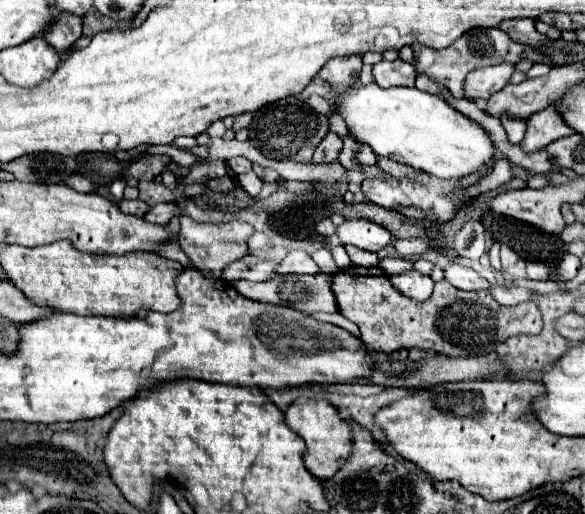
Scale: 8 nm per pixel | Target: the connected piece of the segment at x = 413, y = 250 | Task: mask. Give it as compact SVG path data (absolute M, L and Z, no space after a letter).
M399 239L399 241L393 241L393 245L395 245L395 249L397 249L397 253L401 255L401 257L415 257L415 255L423 255L423 253L427 253L431 247L425 243L425 241L421 241L421 239Z

